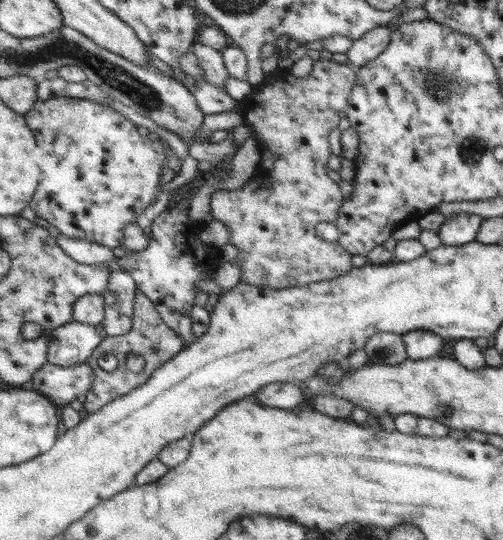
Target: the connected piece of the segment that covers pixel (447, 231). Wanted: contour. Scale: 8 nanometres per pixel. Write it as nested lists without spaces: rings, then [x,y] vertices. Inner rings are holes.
[[[455,213],[443,218],[436,233],[444,246],[460,246],[474,241],[482,218],[474,213]]]

